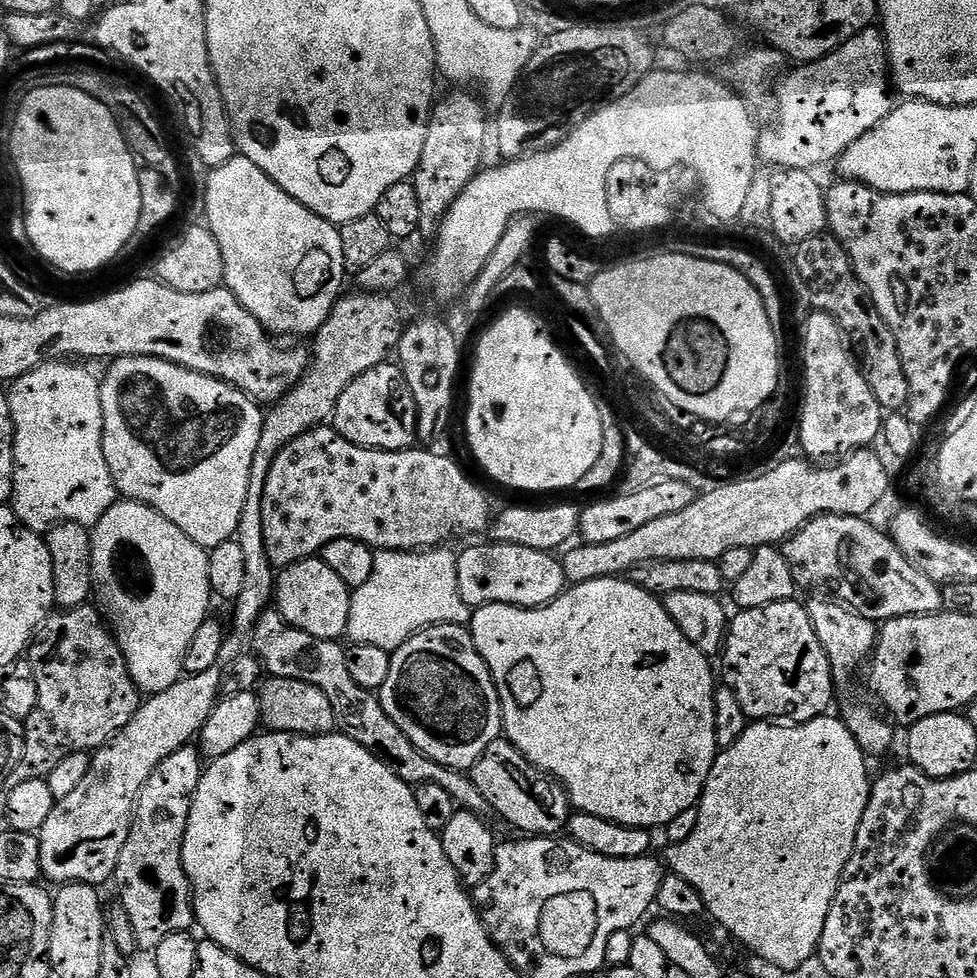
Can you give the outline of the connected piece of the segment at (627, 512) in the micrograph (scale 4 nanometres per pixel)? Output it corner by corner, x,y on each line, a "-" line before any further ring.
659,480
637,493
616,494
613,500
593,499
596,501
580,512
579,539
585,544
601,544
626,538
626,534
634,534
634,530
658,518
666,518
666,514
678,514
678,510
686,510
686,506
690,506
690,502
694,502
698,495
697,489
692,488
693,485
686,481

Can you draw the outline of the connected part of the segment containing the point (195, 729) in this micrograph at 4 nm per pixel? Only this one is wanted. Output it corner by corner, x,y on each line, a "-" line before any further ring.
219,667
207,668
202,674
185,675
164,692
149,695
124,730
92,756
92,768
86,778
82,778
82,782
70,794
66,794
66,798
56,801
54,810
50,810
50,818
46,818
40,827
40,870
45,881
53,880
56,886
104,886
107,880
109,883
115,877
118,854
122,854
122,846
126,846
126,838
132,829
132,818
136,815
136,799
140,796
146,778
150,778
150,774
154,774
154,770
158,770
160,763
170,758
170,754
189,747
197,739
198,733
204,729
206,718
210,718
221,699
220,673

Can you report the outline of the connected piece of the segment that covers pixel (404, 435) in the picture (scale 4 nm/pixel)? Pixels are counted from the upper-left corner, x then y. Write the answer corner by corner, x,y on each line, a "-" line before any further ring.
385,362
366,370
338,398
336,412
330,421
342,438
363,448
377,448
383,452
402,452
417,443
416,403
414,394
404,377
404,369
396,362

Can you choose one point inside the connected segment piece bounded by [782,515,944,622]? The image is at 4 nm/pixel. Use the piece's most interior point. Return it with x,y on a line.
825,551

